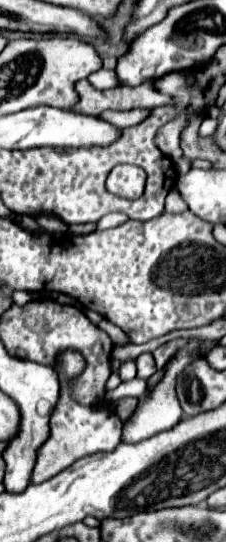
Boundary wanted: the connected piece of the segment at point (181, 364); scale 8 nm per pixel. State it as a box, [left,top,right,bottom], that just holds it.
[123,338,201,442]

